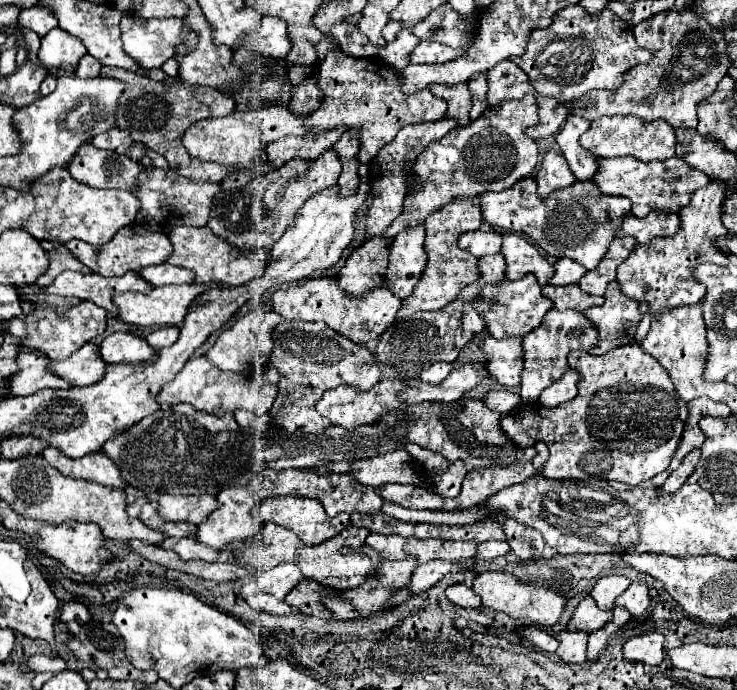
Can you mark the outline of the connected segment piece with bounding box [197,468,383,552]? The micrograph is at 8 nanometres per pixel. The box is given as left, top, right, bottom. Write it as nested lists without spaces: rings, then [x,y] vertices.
[[[297,468],[263,470],[249,484],[239,486],[239,488],[227,488],[217,496],[221,508],[217,508],[203,524],[199,524],[197,542],[221,552],[227,544],[231,544],[235,540],[245,540],[245,538],[255,536],[255,532],[259,530],[261,522],[251,516],[251,508],[257,502],[261,502],[261,500],[265,500],[269,496],[279,496],[279,494],[295,494],[295,496],[319,498],[323,502],[323,508],[325,508],[329,518],[333,518],[339,512],[375,514],[375,512],[381,512],[381,506],[383,506],[383,500],[379,498],[379,494],[373,488],[367,488],[363,484],[355,484],[355,480],[351,480],[351,476],[347,476],[347,474],[331,472],[331,474],[317,476],[311,470],[297,470]]]

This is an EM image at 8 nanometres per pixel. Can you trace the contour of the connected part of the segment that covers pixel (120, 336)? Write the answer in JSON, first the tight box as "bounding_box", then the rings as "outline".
{"bounding_box":[99,332,155,364],"outline":[[[115,332],[103,338],[103,342],[99,344],[99,356],[107,364],[137,364],[151,360],[151,356],[155,356],[155,350],[141,336],[135,336],[131,332]]]}

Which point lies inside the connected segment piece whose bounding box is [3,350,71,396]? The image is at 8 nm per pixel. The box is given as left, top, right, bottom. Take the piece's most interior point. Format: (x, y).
(32, 375)

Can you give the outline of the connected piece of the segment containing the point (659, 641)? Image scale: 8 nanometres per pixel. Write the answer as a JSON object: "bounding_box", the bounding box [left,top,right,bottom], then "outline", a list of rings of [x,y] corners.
{"bounding_box":[623,632,665,666],"outline":[[[659,632],[629,638],[623,646],[623,658],[627,662],[643,662],[649,666],[657,666],[663,660],[663,640],[665,638]]]}

